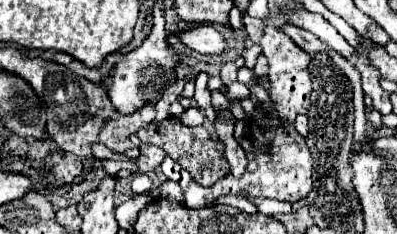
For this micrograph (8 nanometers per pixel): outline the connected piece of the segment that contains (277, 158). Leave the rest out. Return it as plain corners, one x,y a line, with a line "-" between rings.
271,23
267,25
267,29
261,37
261,49
269,61
269,81
271,81
269,95
271,95
271,101
275,103
275,109
271,111
269,105
261,103
257,107
255,117
249,123
255,157
247,155
249,165
247,165
245,175
241,179
235,179
229,173
223,179
219,179
215,185
201,187
201,185
193,183
191,175
177,161
173,161
169,155
165,155
165,159
161,163
163,175
181,185
187,207
209,207
219,197
225,197
225,195
271,197
271,199
293,203
293,201
305,199
307,193
311,191
311,183
313,183
311,165
313,165
313,161
311,161
309,149
305,145
305,139
293,129
293,119
299,113
307,113
309,103
311,103
309,101
311,73
307,69
311,57
301,47
297,47
285,33
281,33
281,29
277,25
271,25

